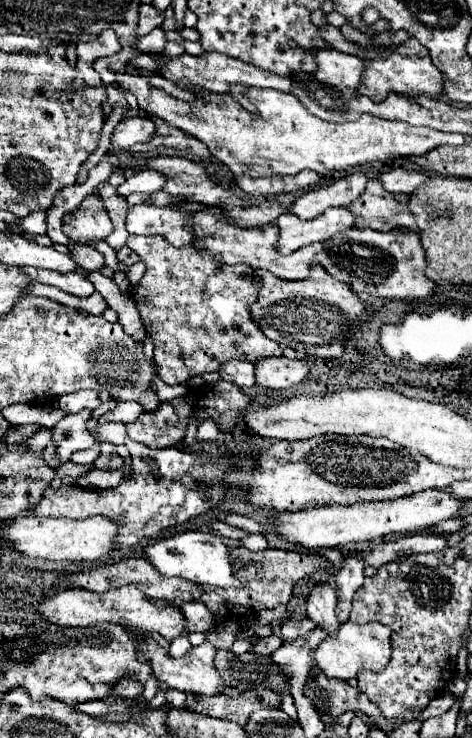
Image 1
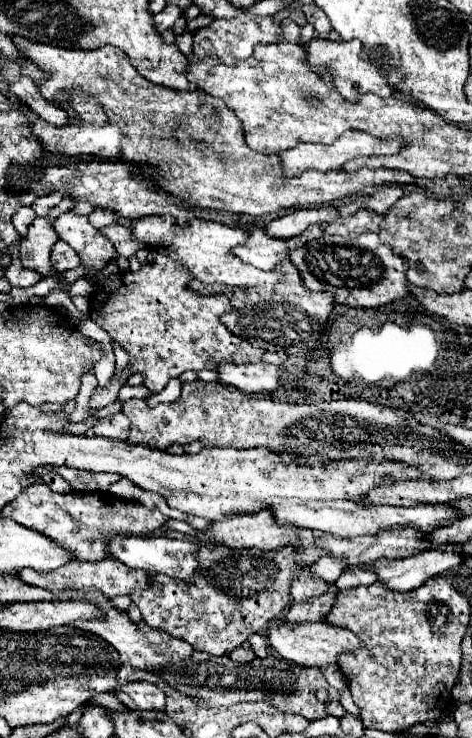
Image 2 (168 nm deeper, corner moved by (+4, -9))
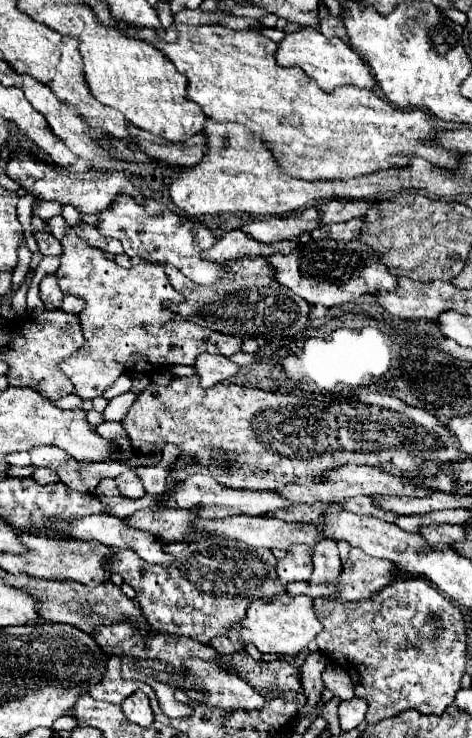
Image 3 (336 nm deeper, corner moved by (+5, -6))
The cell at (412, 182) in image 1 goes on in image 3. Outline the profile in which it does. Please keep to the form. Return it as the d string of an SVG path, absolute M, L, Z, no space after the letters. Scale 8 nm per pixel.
M328 200L318 206L322 210L322 224L330 222L346 222L352 218L362 218L370 208L372 202L368 200Z

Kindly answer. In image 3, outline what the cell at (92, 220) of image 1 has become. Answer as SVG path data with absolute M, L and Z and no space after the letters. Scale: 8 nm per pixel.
M54 216L48 220L50 232L64 246L64 256L60 258L60 268L56 270L56 280L64 294L74 294L84 298L86 308L80 312L80 324L86 344L72 354L60 368L72 380L74 392L80 398L92 400L102 396L116 378L128 370L150 372L152 366L192 366L196 356L202 352L232 356L240 352L242 338L226 336L208 328L202 328L180 314L166 308L166 304L182 304L184 296L176 292L162 264L140 264L122 268L114 260L108 260L100 248L88 246L76 236L74 228L64 222L64 218Z

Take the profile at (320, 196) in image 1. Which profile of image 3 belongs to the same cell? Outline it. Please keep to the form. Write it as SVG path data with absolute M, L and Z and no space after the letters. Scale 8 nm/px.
M306 208L302 214L292 214L292 216L274 216L266 220L256 220L248 222L242 226L246 234L252 238L264 242L264 244L274 244L280 240L296 238L306 230L314 230L322 222L322 212L318 208Z

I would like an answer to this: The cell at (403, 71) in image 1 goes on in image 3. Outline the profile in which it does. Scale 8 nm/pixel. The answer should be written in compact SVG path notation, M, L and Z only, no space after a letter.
M300 28L290 32L276 50L276 62L280 66L300 66L322 90L332 92L338 86L358 86L372 90L376 88L376 80L368 68L368 64L340 38L326 38L314 28Z

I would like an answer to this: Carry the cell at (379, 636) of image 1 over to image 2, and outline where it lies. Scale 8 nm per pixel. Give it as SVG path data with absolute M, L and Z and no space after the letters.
M283 617L279 625L269 627L267 631L267 639L269 639L269 647L283 659L301 667L323 667L329 663L337 663L337 655L345 653L345 651L355 651L357 647L361 647L361 641L357 639L357 635L353 635L351 631L345 631L337 625L325 623L325 621L303 621L297 627L289 627L287 619Z

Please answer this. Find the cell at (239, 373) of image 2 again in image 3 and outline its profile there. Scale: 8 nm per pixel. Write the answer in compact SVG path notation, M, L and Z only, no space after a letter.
M210 352L200 354L194 362L194 368L196 368L196 374L200 376L202 388L212 388L218 382L224 382L224 380L232 378L240 370L240 366L234 364L228 356L210 354Z

